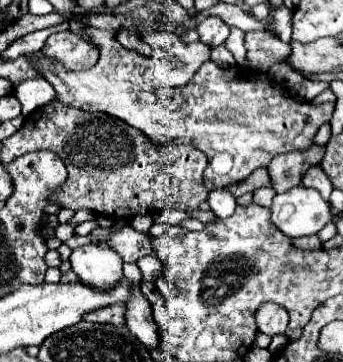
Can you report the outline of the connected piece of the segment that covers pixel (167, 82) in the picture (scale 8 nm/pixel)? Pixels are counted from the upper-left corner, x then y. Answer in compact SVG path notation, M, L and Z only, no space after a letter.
M169 30L157 34L143 34L143 42L153 48L153 58L157 60L157 80L161 86L185 86L203 62L209 60L211 46L203 42L185 44L179 36Z

